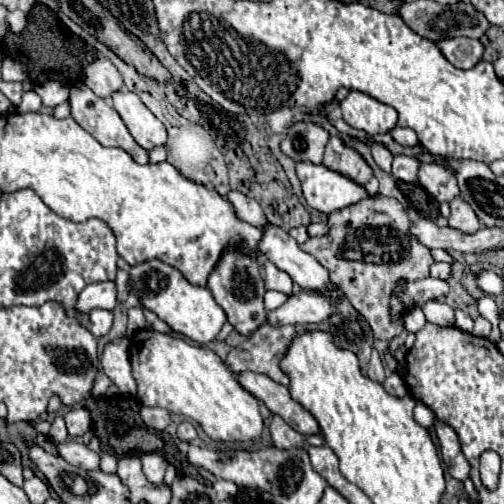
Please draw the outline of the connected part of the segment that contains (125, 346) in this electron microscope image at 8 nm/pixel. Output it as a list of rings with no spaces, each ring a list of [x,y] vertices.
[[[123,337],[119,341],[113,341],[105,347],[101,355],[103,373],[111,379],[111,383],[119,389],[123,397],[135,397],[137,383],[131,375],[131,361],[129,361],[129,339]]]

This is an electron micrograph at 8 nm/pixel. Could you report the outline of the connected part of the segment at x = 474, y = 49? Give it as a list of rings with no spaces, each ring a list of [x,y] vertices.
[[[469,37],[445,39],[439,41],[437,47],[459,69],[471,69],[483,55],[483,45],[477,39],[469,39]]]

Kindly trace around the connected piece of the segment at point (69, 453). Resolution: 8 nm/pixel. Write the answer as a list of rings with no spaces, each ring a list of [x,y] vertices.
[[[67,441],[67,443],[61,443],[57,445],[57,451],[59,455],[75,465],[75,467],[81,467],[85,471],[95,471],[99,469],[99,453],[93,453],[85,443],[81,441]]]

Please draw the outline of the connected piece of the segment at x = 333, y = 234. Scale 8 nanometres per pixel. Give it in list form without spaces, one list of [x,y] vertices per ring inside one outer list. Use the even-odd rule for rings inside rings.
[[[377,193],[371,199],[361,199],[355,205],[333,211],[329,233],[309,237],[301,245],[305,253],[311,253],[323,267],[329,269],[333,283],[345,291],[349,303],[371,325],[373,335],[383,341],[395,337],[403,327],[403,321],[391,323],[389,317],[389,297],[393,285],[401,279],[415,281],[429,277],[429,267],[433,263],[429,249],[409,237],[409,223],[411,219],[397,199]]]

